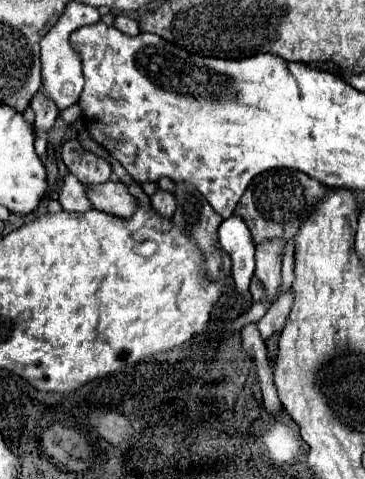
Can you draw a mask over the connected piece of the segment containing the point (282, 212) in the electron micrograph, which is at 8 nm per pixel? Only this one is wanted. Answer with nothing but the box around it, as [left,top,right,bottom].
[234,170,328,244]

